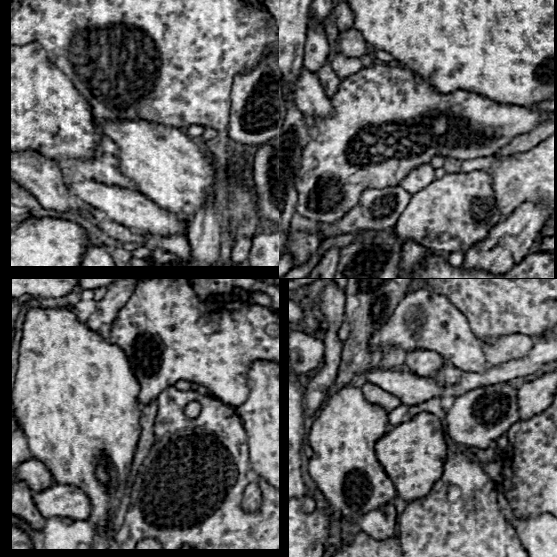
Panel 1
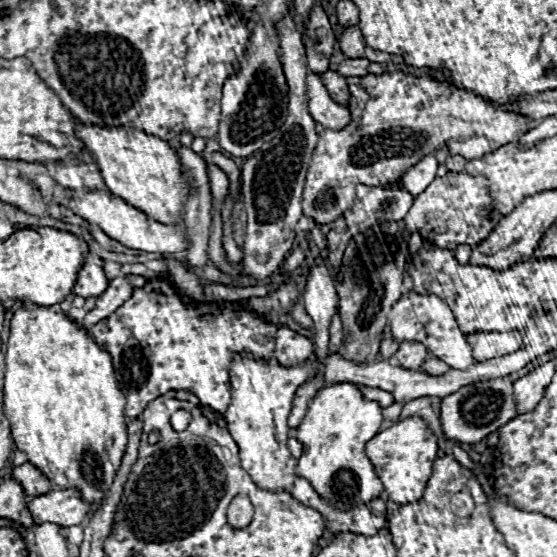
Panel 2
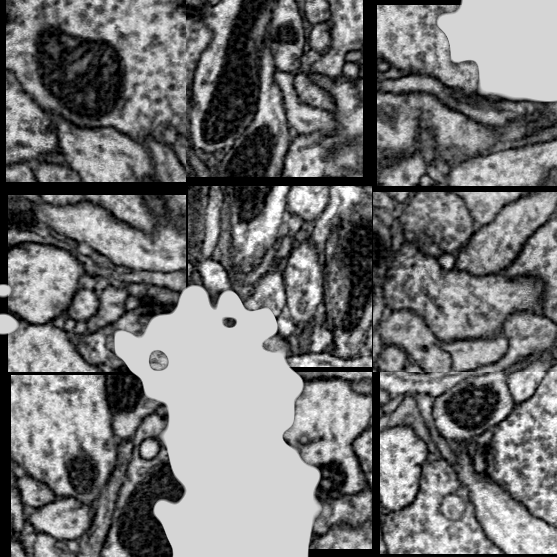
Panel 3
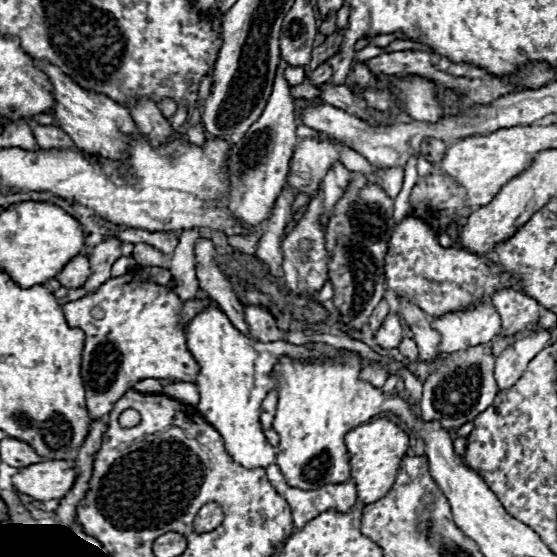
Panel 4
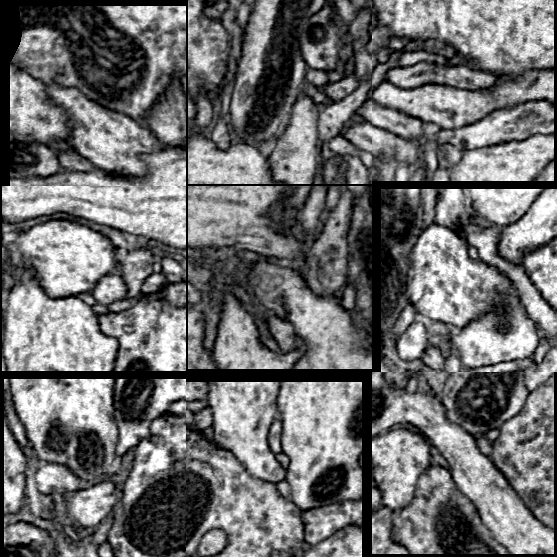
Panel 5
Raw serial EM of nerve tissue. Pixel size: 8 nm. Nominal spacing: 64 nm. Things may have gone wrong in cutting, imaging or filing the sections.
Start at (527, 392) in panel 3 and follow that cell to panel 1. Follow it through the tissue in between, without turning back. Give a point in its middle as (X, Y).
(535, 398)

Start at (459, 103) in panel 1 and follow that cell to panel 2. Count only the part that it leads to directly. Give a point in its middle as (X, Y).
(397, 119)

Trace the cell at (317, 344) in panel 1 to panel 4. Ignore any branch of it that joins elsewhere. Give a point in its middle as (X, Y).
(262, 322)

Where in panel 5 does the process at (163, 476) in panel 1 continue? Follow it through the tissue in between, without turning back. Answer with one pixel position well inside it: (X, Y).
(168, 511)

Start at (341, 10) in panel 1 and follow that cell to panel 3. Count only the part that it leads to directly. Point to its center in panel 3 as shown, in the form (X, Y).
(317, 9)

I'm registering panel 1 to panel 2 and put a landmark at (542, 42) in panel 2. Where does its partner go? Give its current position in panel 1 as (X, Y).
(538, 41)

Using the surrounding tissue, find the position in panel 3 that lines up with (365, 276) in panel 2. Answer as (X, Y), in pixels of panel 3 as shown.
(347, 278)

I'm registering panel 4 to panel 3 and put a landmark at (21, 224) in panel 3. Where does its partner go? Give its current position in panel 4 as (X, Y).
(19, 179)

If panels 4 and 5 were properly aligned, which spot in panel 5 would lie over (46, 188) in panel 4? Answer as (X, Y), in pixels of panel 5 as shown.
(66, 207)

